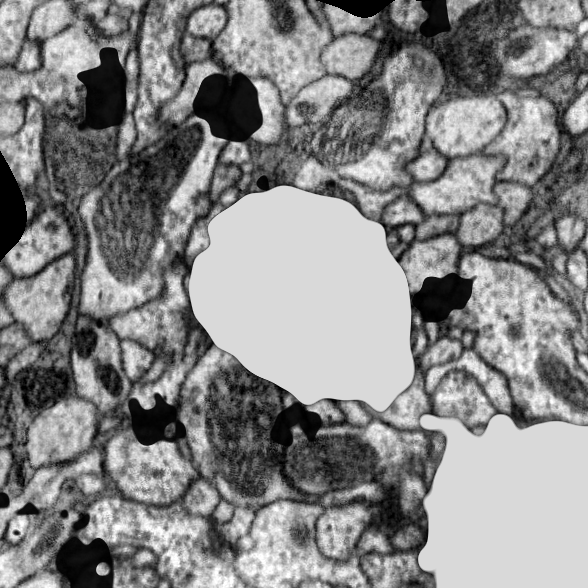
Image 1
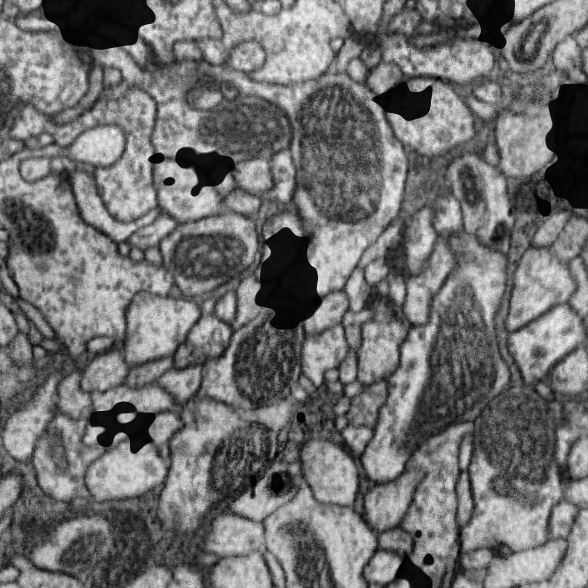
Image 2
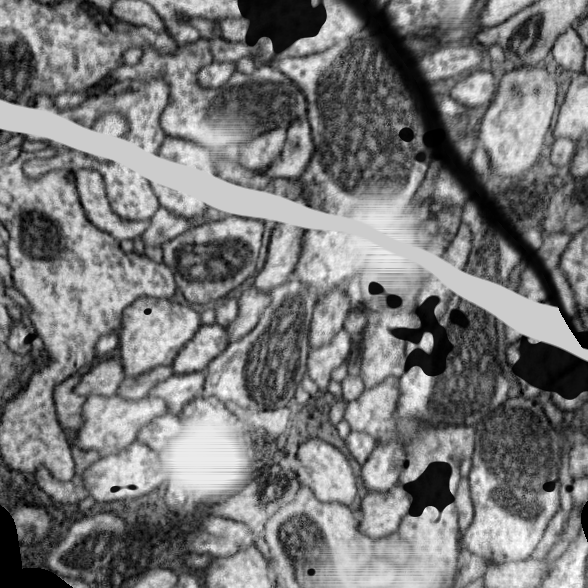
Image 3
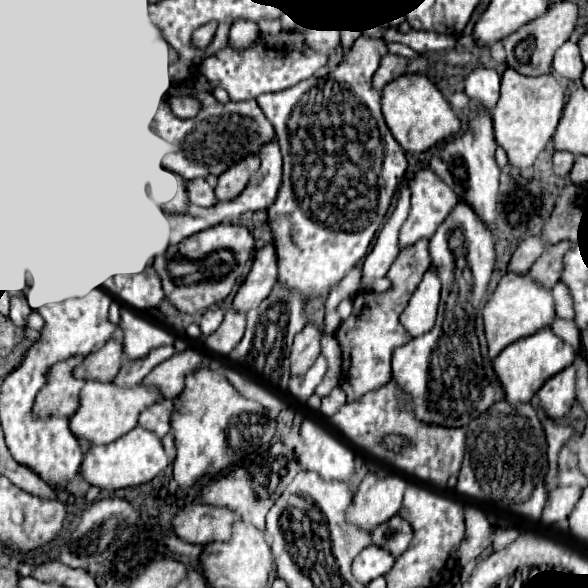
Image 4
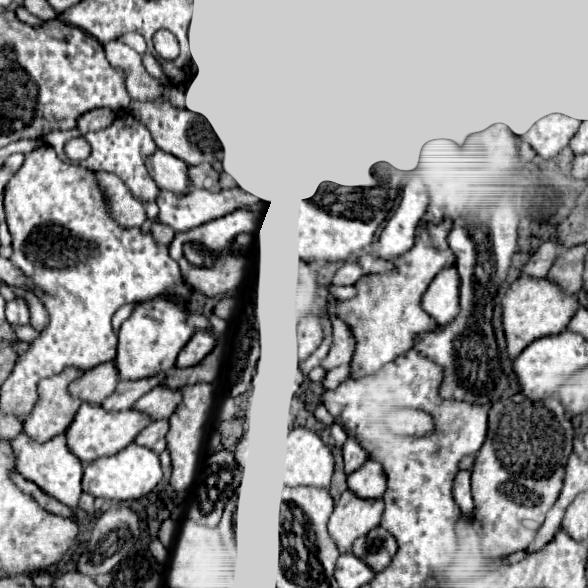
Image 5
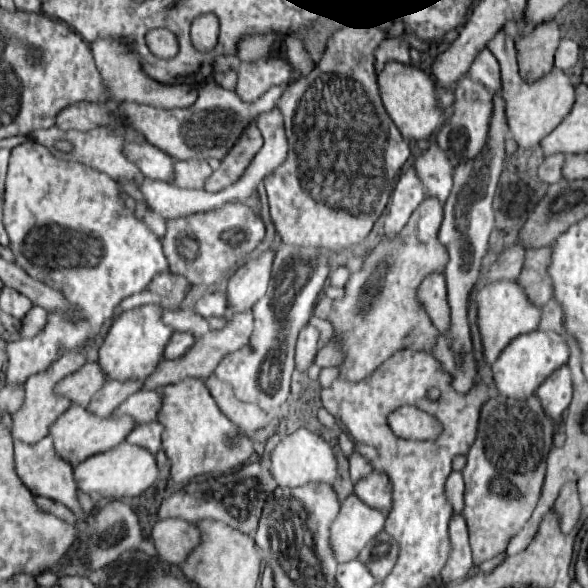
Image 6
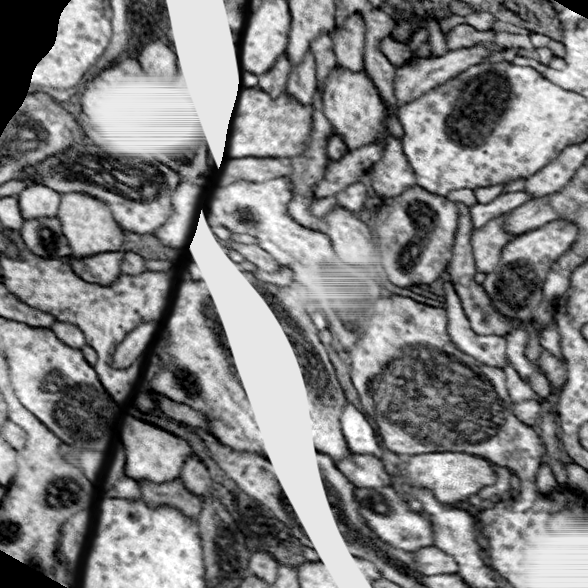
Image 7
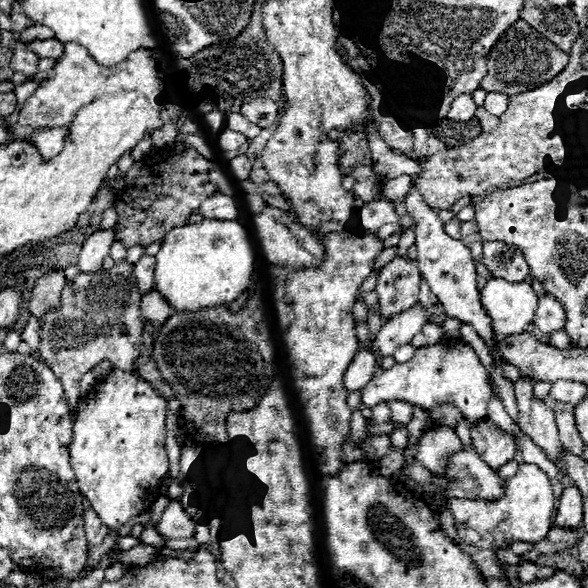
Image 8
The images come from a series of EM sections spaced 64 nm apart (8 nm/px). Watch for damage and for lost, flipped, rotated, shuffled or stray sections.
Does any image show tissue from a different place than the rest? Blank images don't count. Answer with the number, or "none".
8

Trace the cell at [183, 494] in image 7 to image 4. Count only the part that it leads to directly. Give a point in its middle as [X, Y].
[547, 270]

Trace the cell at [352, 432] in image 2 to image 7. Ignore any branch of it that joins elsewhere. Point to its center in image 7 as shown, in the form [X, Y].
[130, 265]

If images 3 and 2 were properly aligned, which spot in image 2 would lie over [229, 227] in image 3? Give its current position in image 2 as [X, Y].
[226, 221]

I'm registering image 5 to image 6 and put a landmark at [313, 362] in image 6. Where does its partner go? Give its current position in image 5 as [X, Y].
[311, 361]

